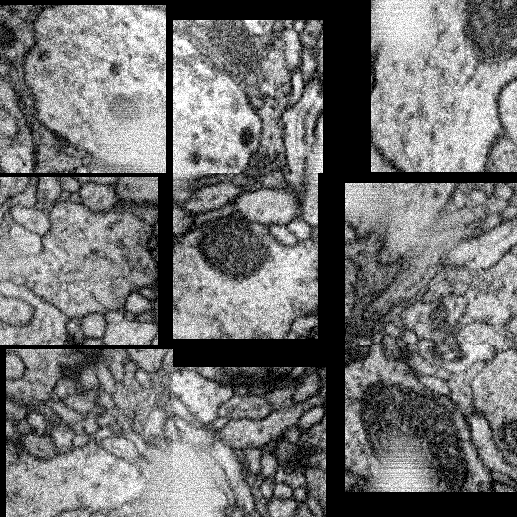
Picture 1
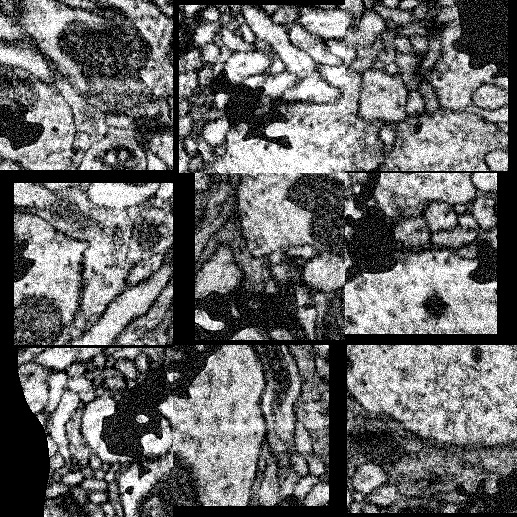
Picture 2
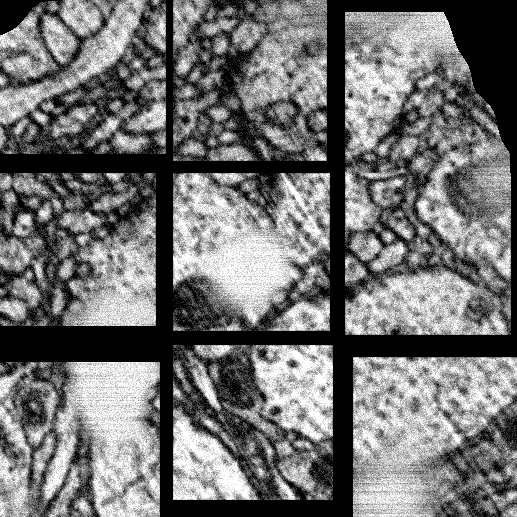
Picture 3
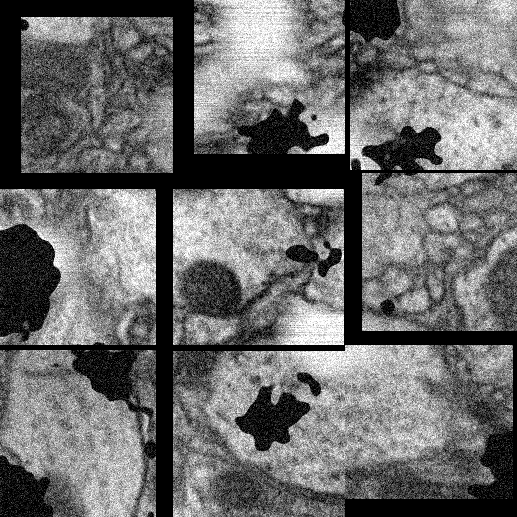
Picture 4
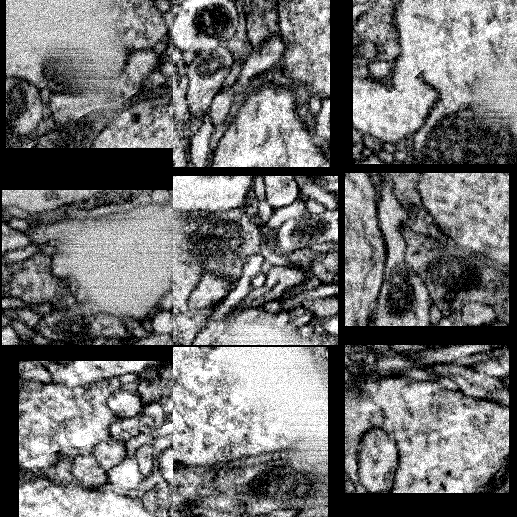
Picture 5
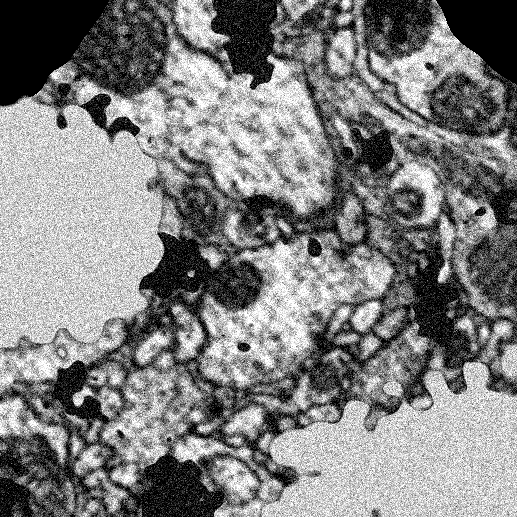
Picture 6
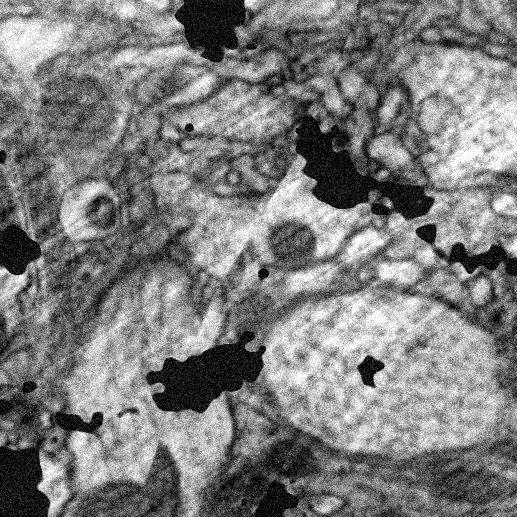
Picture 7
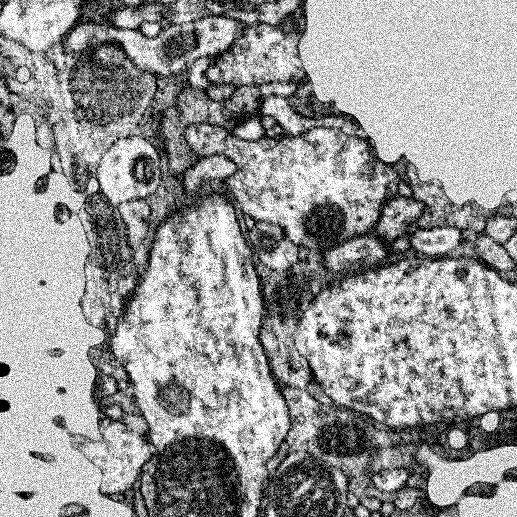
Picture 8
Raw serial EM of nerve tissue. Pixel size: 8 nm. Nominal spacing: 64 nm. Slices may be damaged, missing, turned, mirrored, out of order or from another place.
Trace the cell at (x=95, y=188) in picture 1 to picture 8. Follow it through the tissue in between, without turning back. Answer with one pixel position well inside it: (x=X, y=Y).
(x=501, y=229)

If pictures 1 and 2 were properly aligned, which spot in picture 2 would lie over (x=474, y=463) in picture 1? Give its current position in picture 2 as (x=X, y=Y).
(x=54, y=55)

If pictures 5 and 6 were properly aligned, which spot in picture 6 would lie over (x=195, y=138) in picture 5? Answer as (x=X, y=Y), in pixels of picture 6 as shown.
(x=336, y=104)

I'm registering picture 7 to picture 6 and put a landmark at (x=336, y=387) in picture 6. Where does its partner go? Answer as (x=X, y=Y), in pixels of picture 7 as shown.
(x=285, y=147)

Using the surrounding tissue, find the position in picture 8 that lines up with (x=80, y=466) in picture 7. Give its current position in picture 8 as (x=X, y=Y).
(x=151, y=425)

